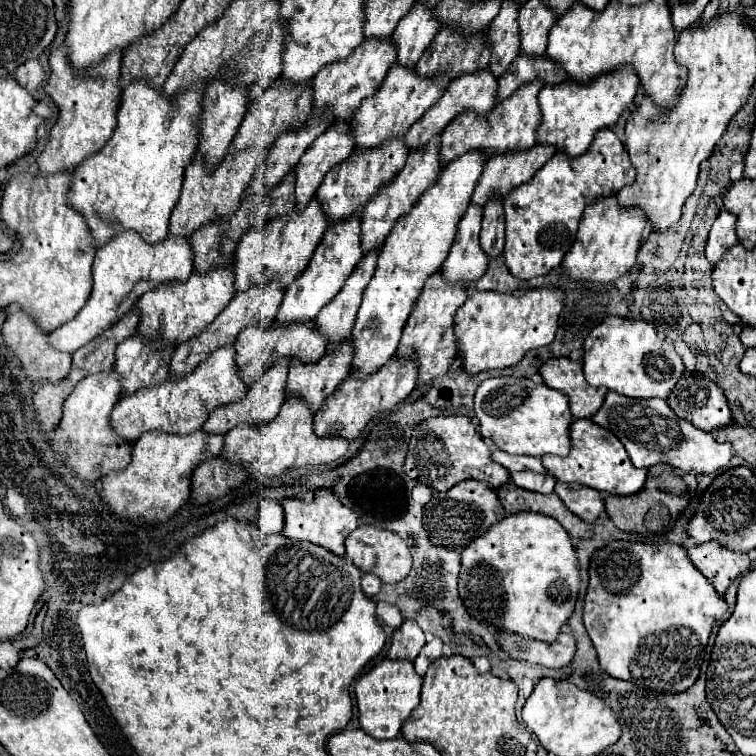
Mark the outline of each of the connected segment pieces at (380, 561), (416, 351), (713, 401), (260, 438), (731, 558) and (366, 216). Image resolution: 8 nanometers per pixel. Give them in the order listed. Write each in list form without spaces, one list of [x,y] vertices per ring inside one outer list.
[[[360,525],[356,531],[350,533],[350,537],[346,539],[346,555],[362,573],[374,573],[382,579],[382,583],[402,581],[412,567],[412,555],[404,539],[392,531],[370,527],[370,525]]]
[[[434,273],[432,277],[428,277],[426,287],[422,291],[422,297],[418,301],[418,305],[414,307],[396,357],[398,359],[414,359],[418,363],[418,379],[416,379],[416,389],[432,383],[434,379],[442,377],[448,373],[450,363],[456,357],[456,347],[454,347],[454,313],[458,311],[458,307],[462,307],[462,303],[468,297],[468,289],[462,283],[446,283],[438,273]]]
[[[686,375],[670,393],[668,405],[676,411],[676,415],[708,433],[730,425],[732,415],[722,389],[710,381],[706,387],[698,387],[696,383],[700,383],[698,377]]]
[[[286,399],[280,415],[262,427],[256,425],[238,425],[226,433],[222,459],[230,459],[230,463],[238,463],[246,471],[250,471],[256,479],[264,483],[264,487],[280,487],[280,481],[288,471],[300,467],[318,467],[332,465],[348,451],[348,443],[342,437],[316,437],[312,429],[312,413],[308,411],[302,399]]]
[[[718,543],[692,545],[688,557],[694,567],[714,585],[718,595],[724,595],[730,583],[750,569],[750,559],[746,553],[734,553]]]
[[[436,135],[426,147],[412,151],[406,159],[404,169],[396,175],[396,179],[388,183],[388,187],[382,187],[382,191],[378,191],[378,195],[372,197],[372,201],[366,205],[366,209],[362,211],[362,225],[360,225],[360,243],[364,255],[384,245],[384,239],[388,237],[396,221],[404,217],[414,207],[414,203],[422,197],[422,193],[428,187],[432,187],[432,183],[438,179],[438,171],[440,171],[438,155],[440,155],[440,135]]]

